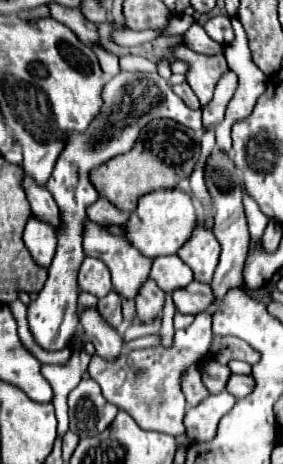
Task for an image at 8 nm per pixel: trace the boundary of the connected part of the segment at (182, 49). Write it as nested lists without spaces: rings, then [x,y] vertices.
[[[176,44],[172,50],[172,58],[188,64],[186,82],[190,84],[190,88],[194,90],[194,94],[200,100],[200,106],[204,108],[210,102],[210,96],[214,92],[216,82],[228,70],[224,54],[206,56],[206,54],[198,54],[198,52],[190,50],[184,44]]]

